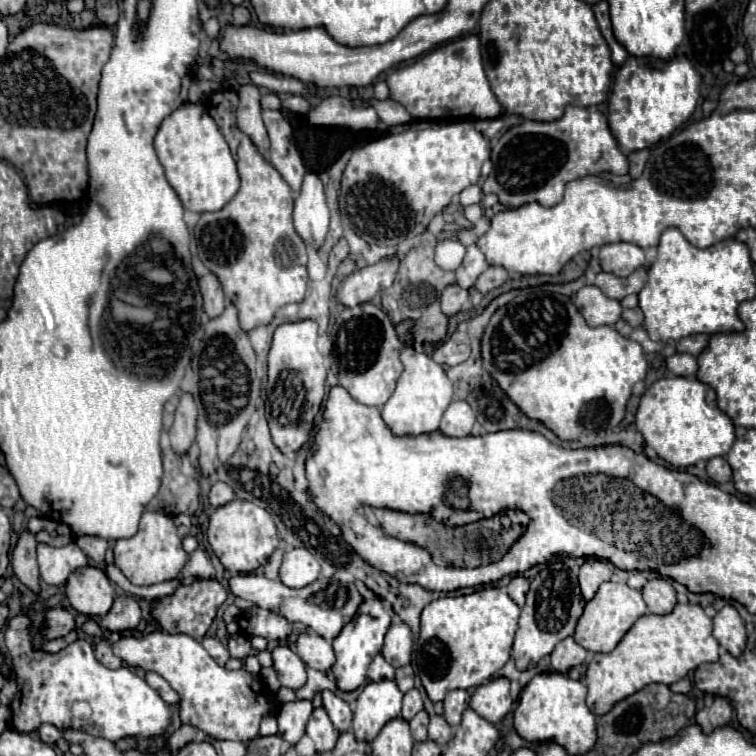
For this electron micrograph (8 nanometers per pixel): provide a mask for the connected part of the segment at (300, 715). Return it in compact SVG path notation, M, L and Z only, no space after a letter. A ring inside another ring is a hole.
M294 701L294 703L284 703L276 715L278 727L280 727L280 737L294 747L300 737L304 735L306 721L312 715L312 703L310 701Z

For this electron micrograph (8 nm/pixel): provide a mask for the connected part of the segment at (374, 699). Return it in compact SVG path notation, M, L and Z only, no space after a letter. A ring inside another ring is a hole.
M394 681L368 683L356 701L352 733L356 741L372 743L380 729L398 717L402 707L402 693Z

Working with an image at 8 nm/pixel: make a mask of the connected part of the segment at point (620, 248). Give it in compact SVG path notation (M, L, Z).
M610 243L600 247L602 271L616 277L630 277L636 269L646 265L642 247L634 243Z

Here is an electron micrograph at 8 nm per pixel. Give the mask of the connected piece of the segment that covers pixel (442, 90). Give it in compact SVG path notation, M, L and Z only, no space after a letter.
M466 35L440 45L414 63L394 69L386 77L386 83L390 87L390 99L404 105L412 119L494 119L502 113L502 107L486 81L476 35Z

